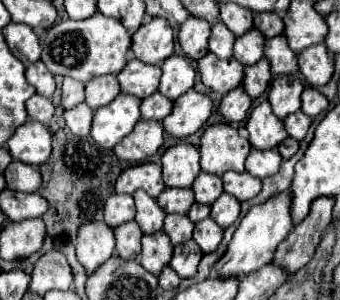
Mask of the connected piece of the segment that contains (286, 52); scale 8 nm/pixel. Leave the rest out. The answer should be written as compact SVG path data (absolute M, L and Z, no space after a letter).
M277 35L273 39L267 39L263 53L271 63L273 75L295 75L299 71L297 55L289 49L285 35Z

